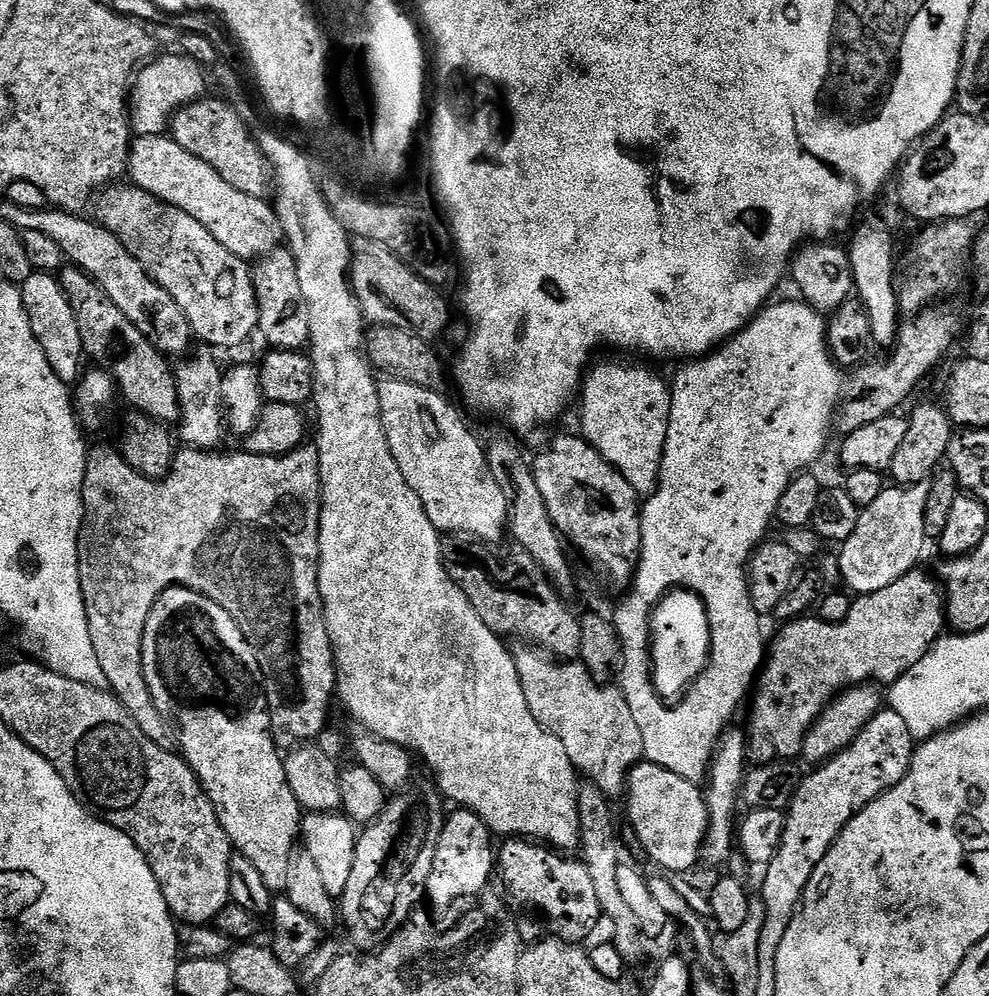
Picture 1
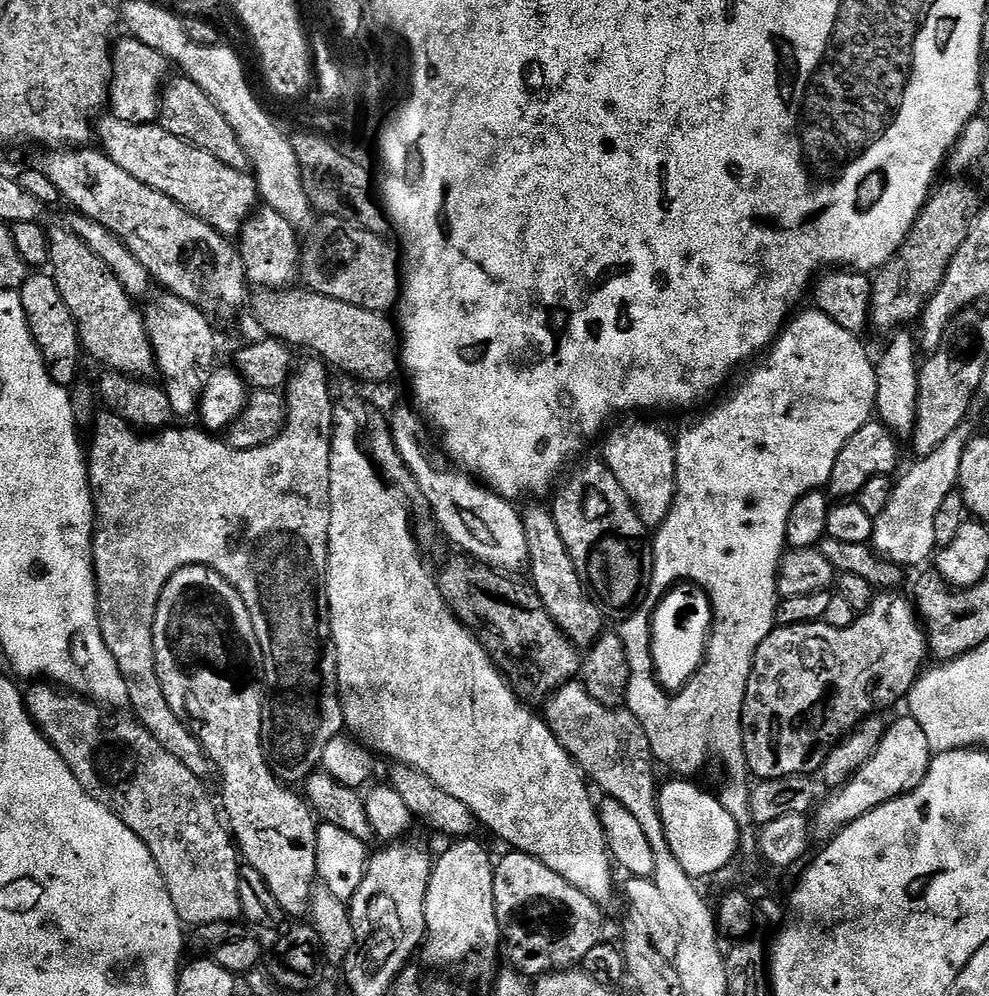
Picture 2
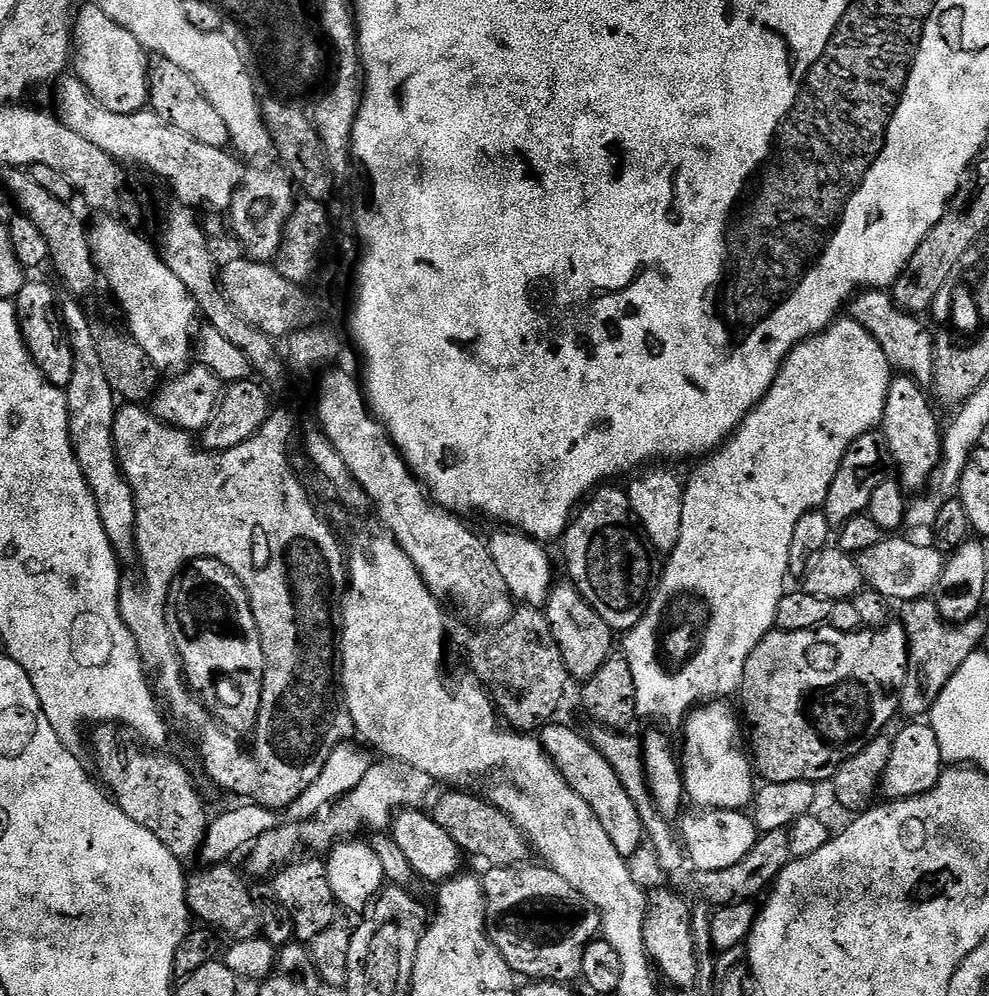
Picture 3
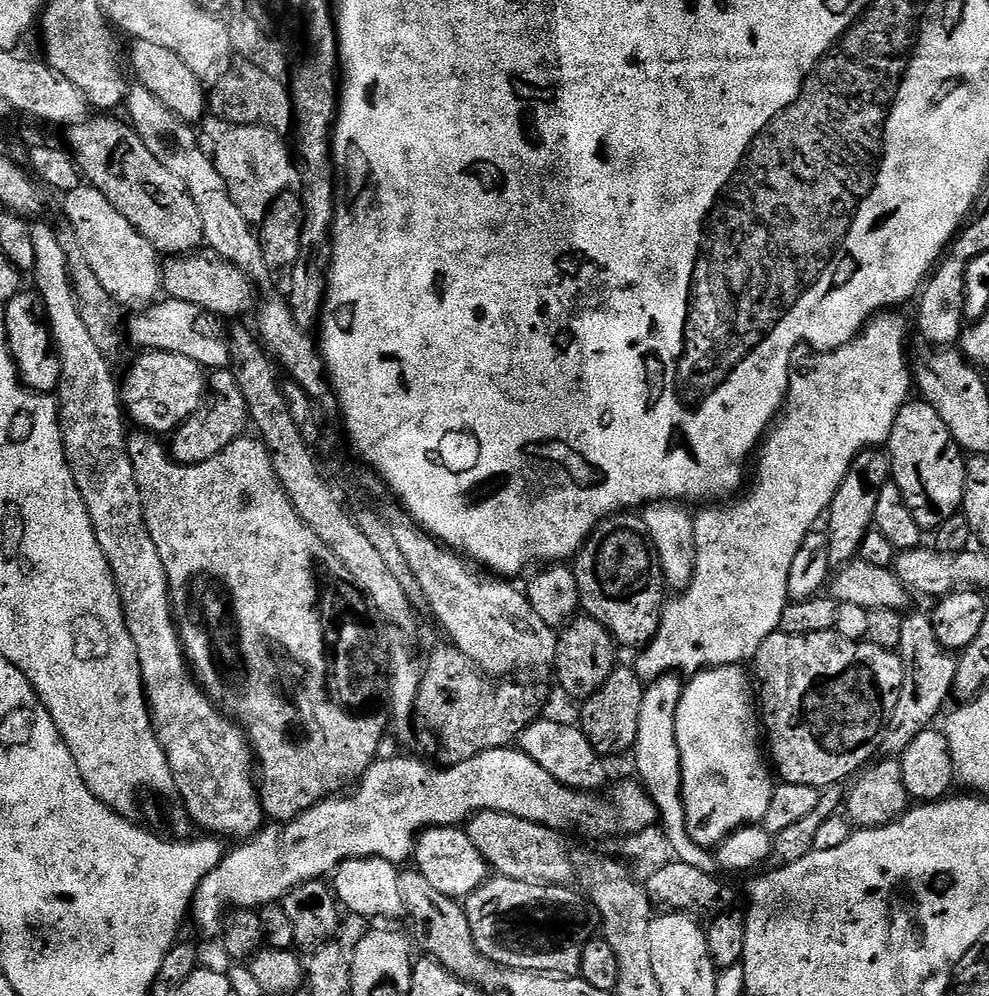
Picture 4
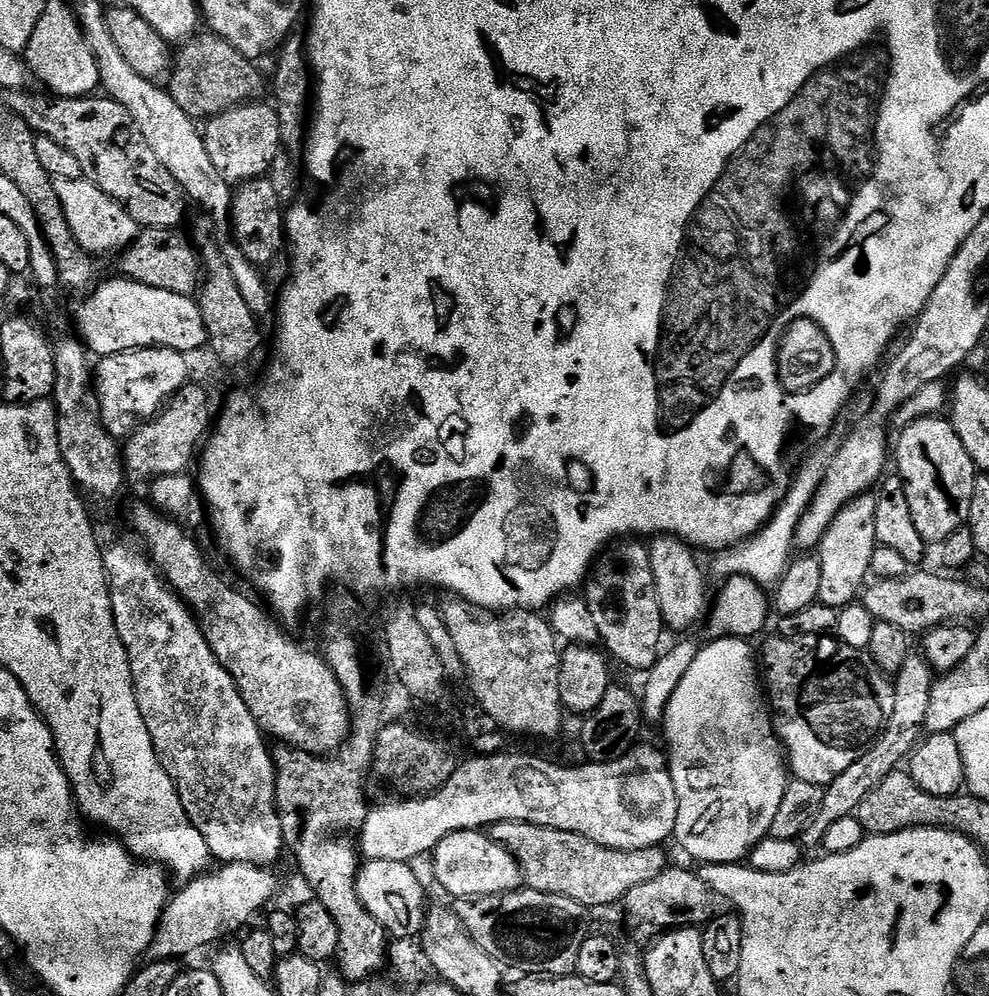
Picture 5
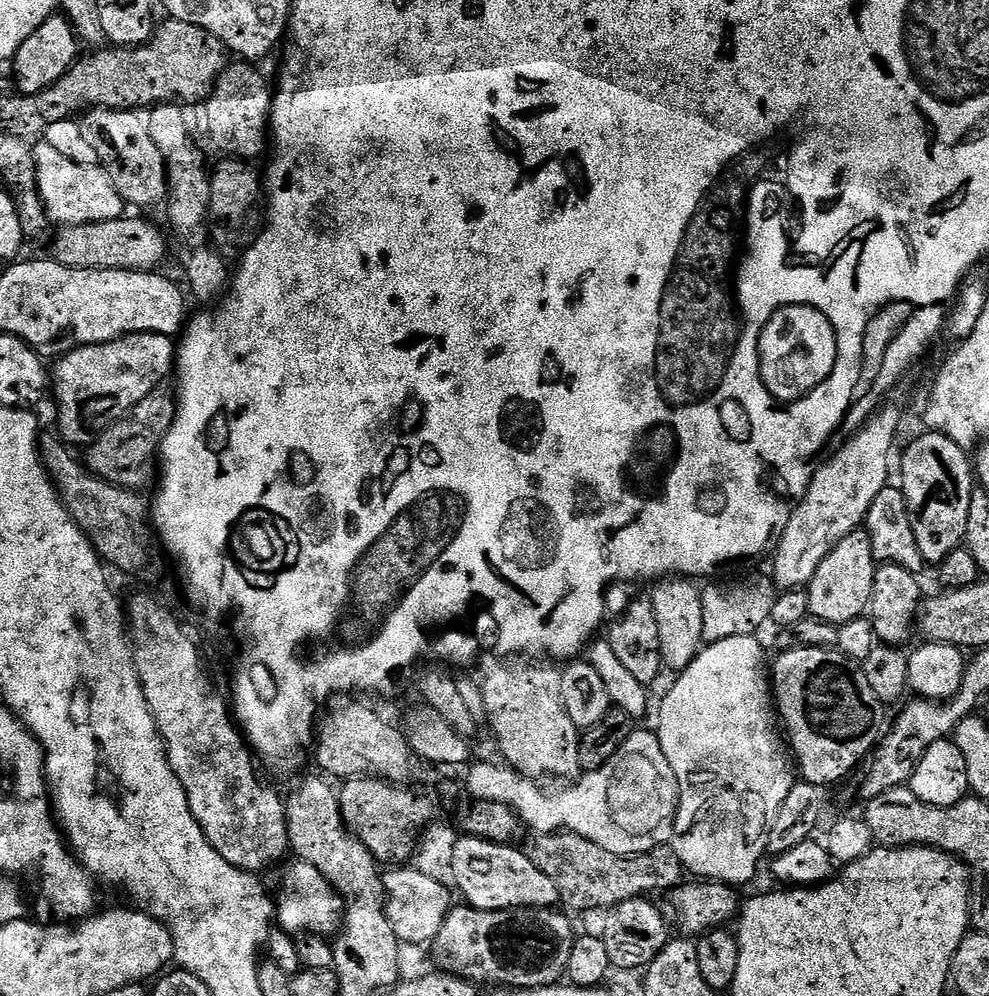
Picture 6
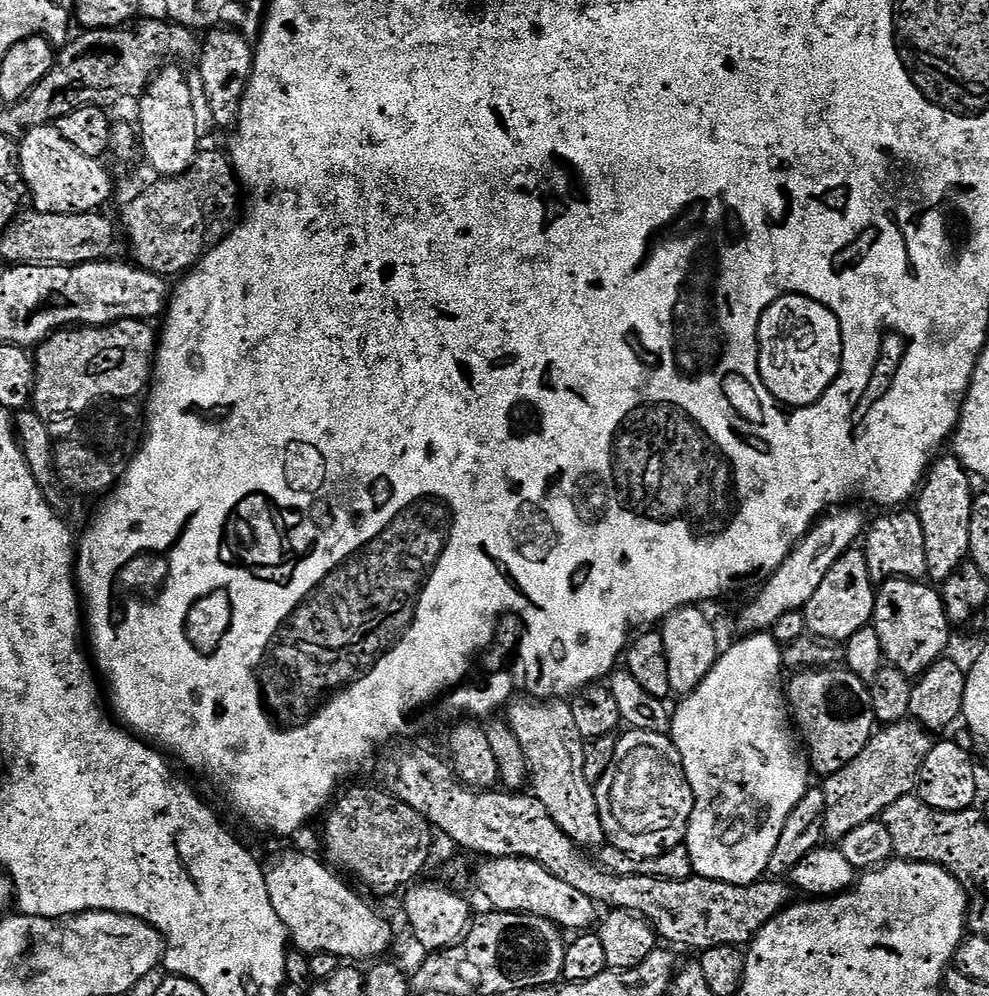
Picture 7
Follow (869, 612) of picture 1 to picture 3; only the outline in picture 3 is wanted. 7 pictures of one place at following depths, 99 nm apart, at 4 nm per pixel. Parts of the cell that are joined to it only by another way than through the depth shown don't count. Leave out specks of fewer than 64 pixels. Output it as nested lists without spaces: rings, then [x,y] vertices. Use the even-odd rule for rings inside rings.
[[[889,622],[883,628],[861,630],[859,632],[843,632],[827,626],[806,630],[794,630],[793,632],[781,632],[773,630],[754,646],[754,654],[746,658],[746,670],[742,674],[742,682],[738,693],[738,701],[744,707],[742,720],[746,725],[746,736],[750,741],[750,756],[754,761],[755,771],[759,779],[764,782],[794,782],[795,780],[810,780],[813,782],[831,781],[832,775],[838,771],[840,764],[858,750],[862,750],[873,738],[881,735],[884,728],[892,719],[897,719],[900,711],[900,691],[906,682],[906,666],[908,665],[908,639],[904,634],[904,628],[899,622]]]

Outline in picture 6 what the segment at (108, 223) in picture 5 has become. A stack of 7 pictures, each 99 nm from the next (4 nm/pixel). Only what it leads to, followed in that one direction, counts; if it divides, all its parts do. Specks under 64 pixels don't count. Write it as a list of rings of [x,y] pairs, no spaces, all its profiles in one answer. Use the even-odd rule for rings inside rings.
[[[45,142],[37,143],[32,153],[44,213],[53,225],[93,224],[103,220],[119,220],[125,215],[124,200],[114,190],[103,168],[97,165],[79,165],[78,162],[70,161]]]

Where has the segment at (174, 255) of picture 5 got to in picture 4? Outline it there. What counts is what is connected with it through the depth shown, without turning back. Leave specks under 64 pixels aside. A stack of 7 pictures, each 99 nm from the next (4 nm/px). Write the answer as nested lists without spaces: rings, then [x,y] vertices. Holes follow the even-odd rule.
[[[197,250],[183,256],[167,257],[162,264],[162,288],[171,299],[202,306],[217,318],[240,316],[243,312],[251,313],[254,308],[252,279],[238,270],[238,266],[226,262],[226,258],[211,250]]]

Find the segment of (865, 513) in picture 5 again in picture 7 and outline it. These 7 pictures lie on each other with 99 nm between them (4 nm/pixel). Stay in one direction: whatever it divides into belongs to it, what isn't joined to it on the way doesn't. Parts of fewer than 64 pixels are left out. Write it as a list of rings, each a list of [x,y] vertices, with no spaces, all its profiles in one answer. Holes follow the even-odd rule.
[[[859,547],[849,548],[818,586],[818,591],[806,602],[802,609],[806,618],[808,632],[820,642],[847,642],[858,630],[869,627],[872,623],[874,606],[876,605],[877,585],[870,578],[870,566],[866,566],[866,558]]]

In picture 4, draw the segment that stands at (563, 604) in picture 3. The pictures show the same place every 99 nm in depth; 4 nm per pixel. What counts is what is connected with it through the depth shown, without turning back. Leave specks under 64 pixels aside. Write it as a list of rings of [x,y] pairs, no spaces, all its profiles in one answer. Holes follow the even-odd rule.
[[[587,614],[577,615],[567,621],[559,629],[556,637],[556,680],[560,683],[560,688],[568,696],[573,696],[577,702],[583,702],[610,678],[610,674],[618,667],[616,660],[618,645],[613,640],[612,635],[600,625],[597,620],[593,620]]]

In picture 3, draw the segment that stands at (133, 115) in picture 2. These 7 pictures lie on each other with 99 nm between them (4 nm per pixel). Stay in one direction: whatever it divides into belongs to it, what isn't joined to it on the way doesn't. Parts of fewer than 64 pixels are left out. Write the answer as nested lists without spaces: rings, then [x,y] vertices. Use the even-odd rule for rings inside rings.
[[[94,2],[81,3],[74,16],[74,76],[81,80],[107,110],[115,114],[134,114],[145,111],[148,104],[149,53],[114,18],[106,18]]]

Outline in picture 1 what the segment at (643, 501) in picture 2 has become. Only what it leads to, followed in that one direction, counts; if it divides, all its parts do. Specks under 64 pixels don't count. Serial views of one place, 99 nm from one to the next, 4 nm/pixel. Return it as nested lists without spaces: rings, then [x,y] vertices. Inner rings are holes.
[[[620,360],[593,363],[582,380],[584,409],[580,428],[585,440],[595,446],[630,482],[638,494],[651,494],[660,487],[660,467],[668,438],[672,390],[652,368],[644,364],[623,364]]]

